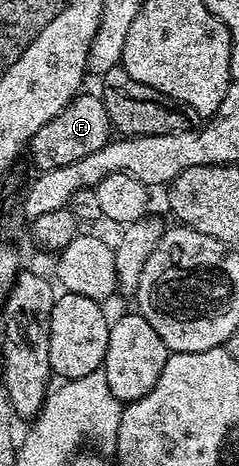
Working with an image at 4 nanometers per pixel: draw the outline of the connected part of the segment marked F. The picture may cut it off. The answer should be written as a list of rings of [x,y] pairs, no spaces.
[[[78,93],[76,98],[72,98],[67,108],[63,108],[63,112],[55,116],[55,120],[43,124],[43,128],[39,128],[39,132],[35,132],[35,136],[28,142],[29,158],[37,165],[38,171],[54,170],[75,164],[83,160],[83,156],[99,152],[99,148],[103,148],[111,140],[109,117],[100,97],[96,93],[85,93]]]

